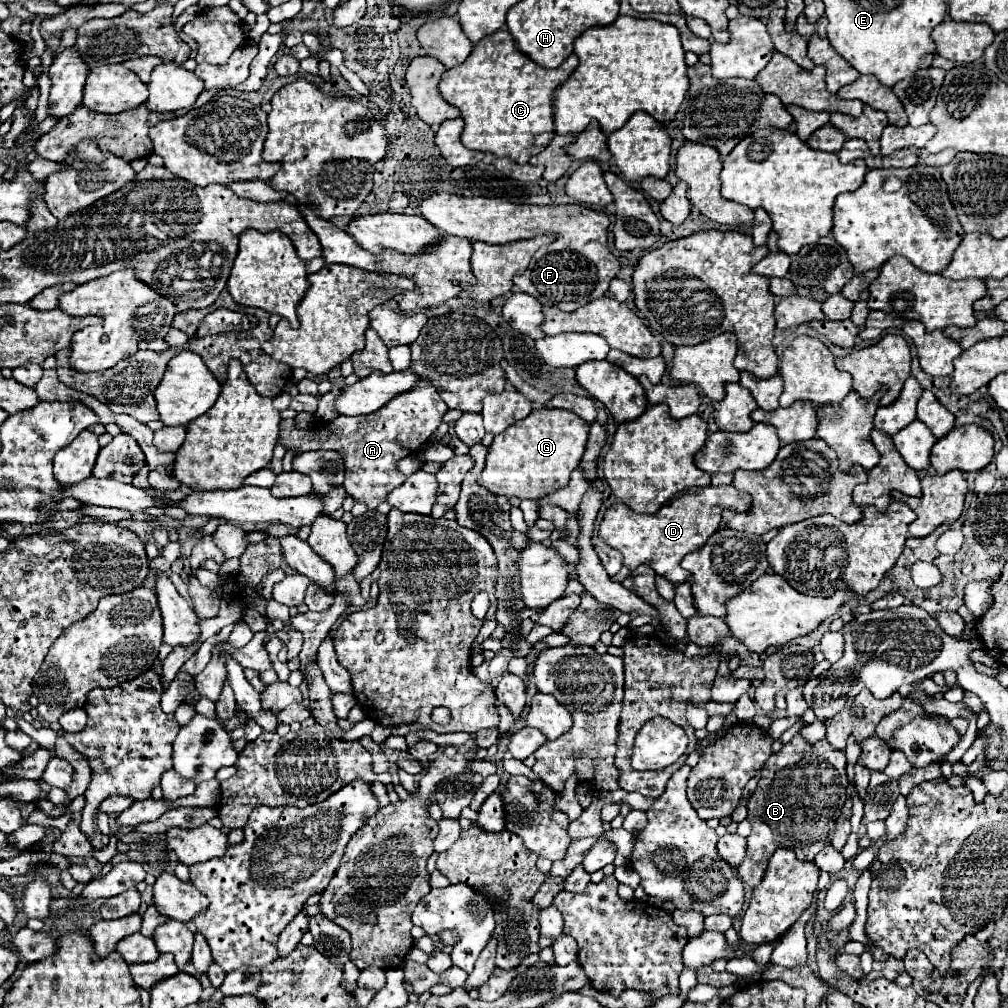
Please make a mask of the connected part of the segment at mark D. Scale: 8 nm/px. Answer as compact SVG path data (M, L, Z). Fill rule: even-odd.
M732 484L687 490L663 505L655 515L637 515L627 505L611 505L599 525L599 537L603 537L607 545L623 555L625 567L635 569L641 563L647 563L657 575L663 575L677 585L689 577L689 571L681 569L681 559L687 553L699 549L707 537L719 529L722 511L749 511L749 505L751 495L739 493Z

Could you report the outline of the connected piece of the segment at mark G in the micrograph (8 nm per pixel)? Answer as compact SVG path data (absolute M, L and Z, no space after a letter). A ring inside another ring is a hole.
M547 407L533 409L523 421L495 435L479 483L495 495L541 499L569 483L571 471L581 463L587 437L589 425L575 413Z

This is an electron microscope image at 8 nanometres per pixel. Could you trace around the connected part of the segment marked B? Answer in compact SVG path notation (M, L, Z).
M795 735L763 765L763 777L747 803L747 819L753 825L747 837L747 857L737 869L749 887L759 885L775 849L787 847L795 851L797 859L813 861L813 857L831 843L835 821L847 799L845 789L849 781L845 775L845 757L833 747L827 751L825 743L817 755L813 753L815 749L817 745L809 745L801 735Z

